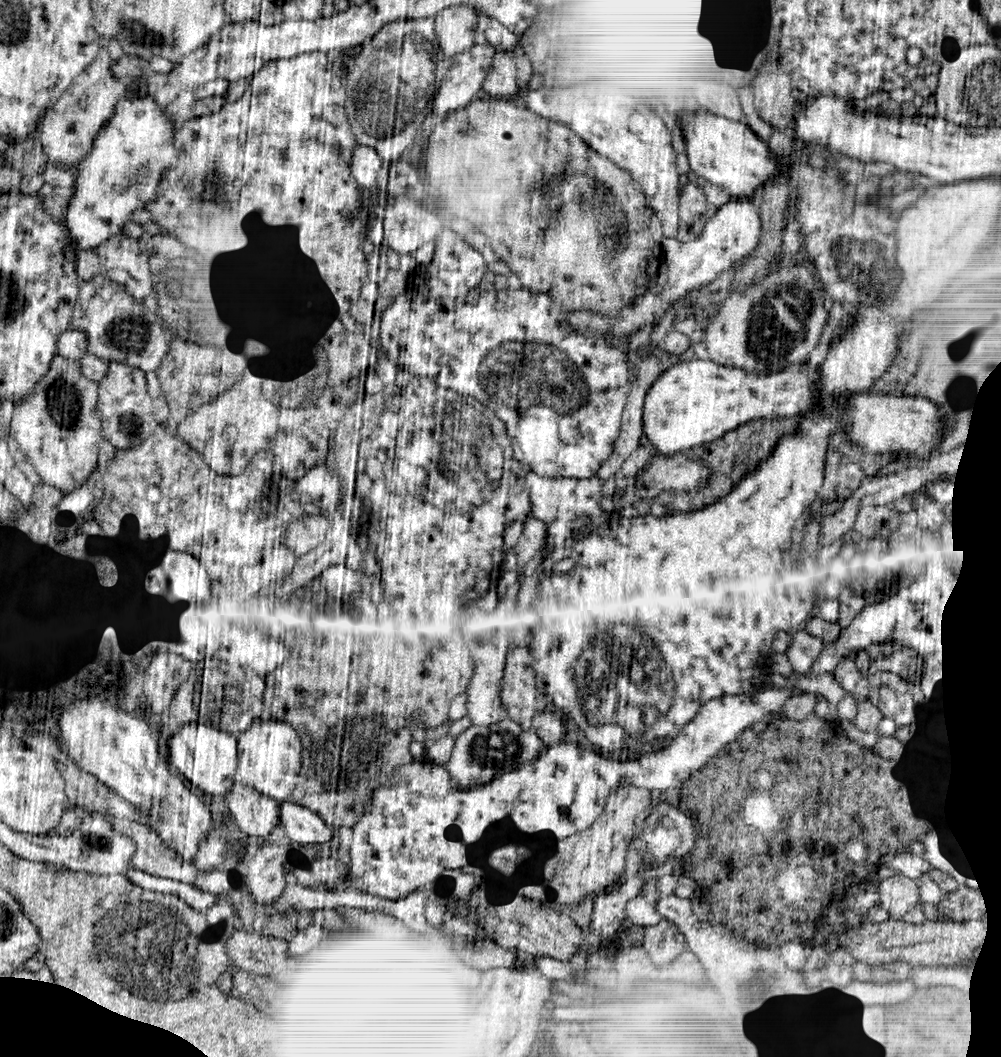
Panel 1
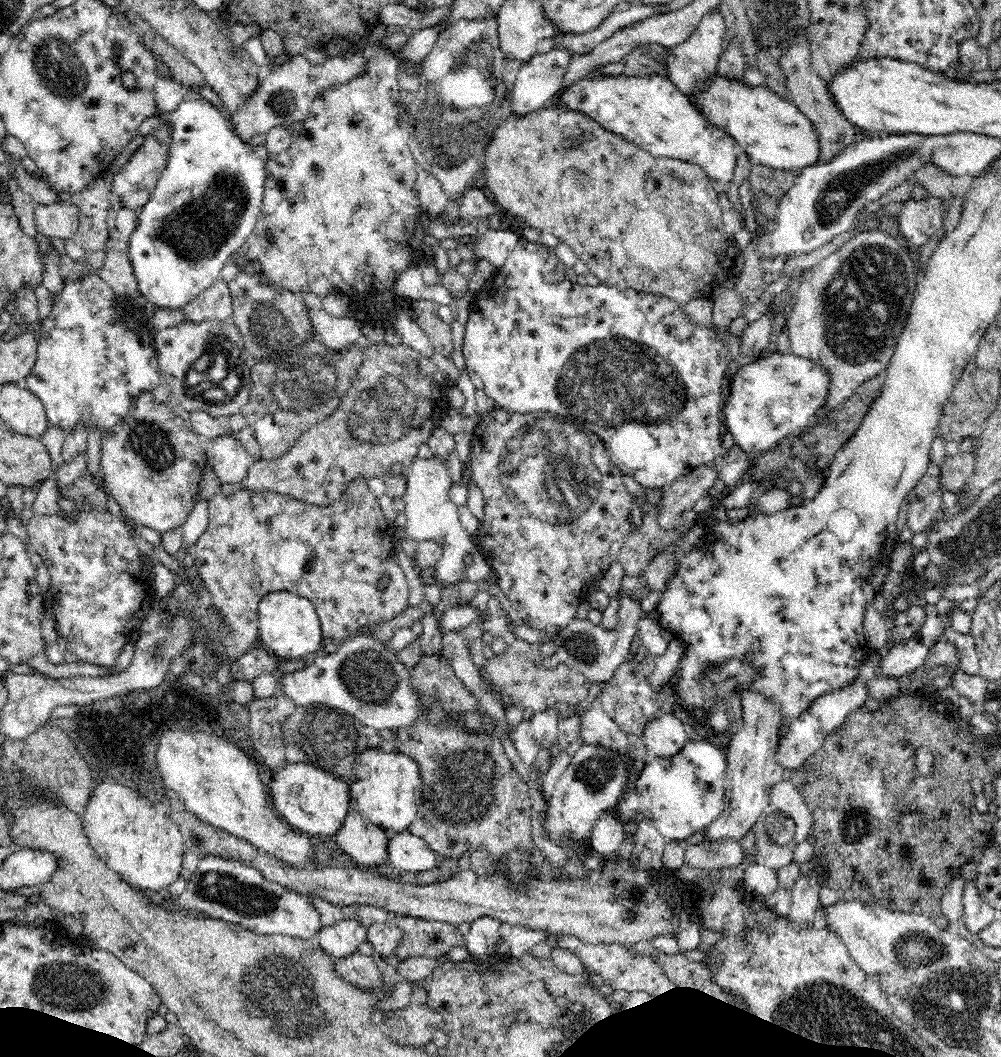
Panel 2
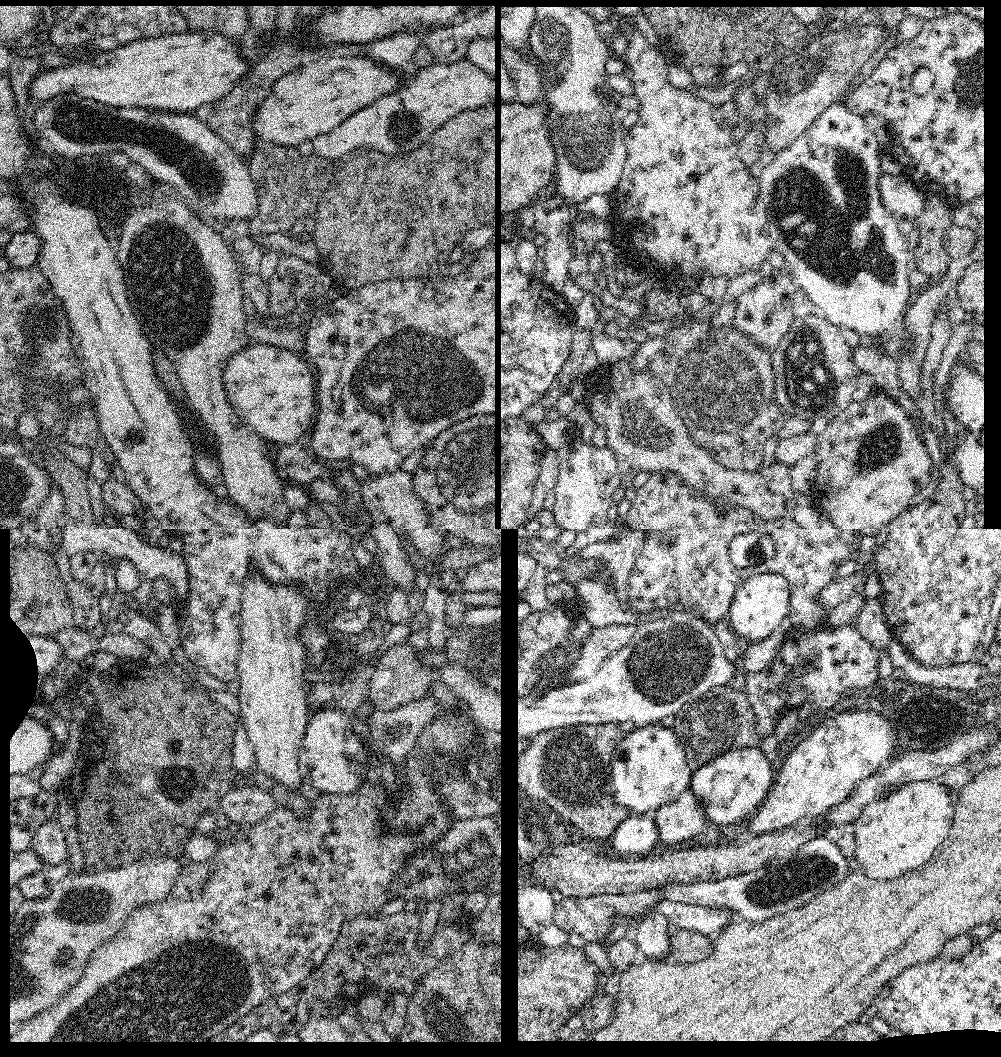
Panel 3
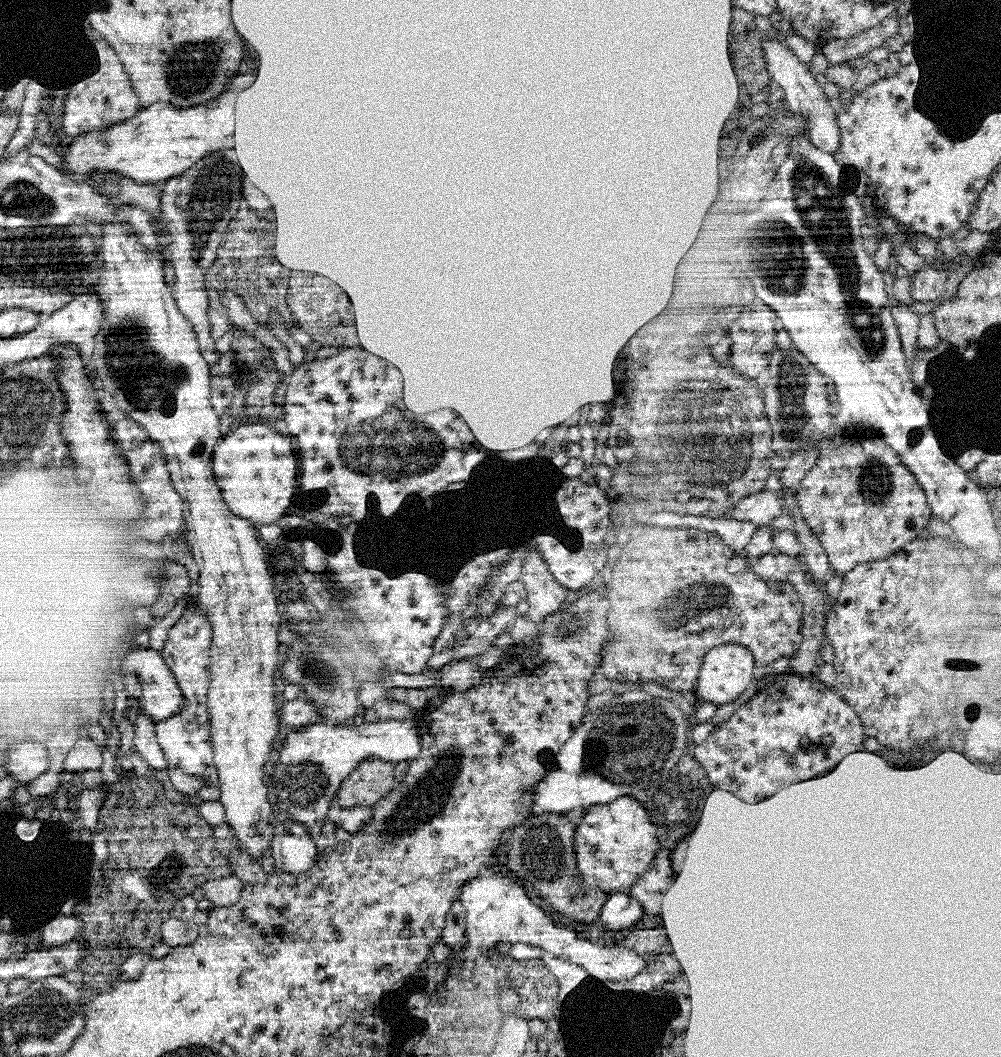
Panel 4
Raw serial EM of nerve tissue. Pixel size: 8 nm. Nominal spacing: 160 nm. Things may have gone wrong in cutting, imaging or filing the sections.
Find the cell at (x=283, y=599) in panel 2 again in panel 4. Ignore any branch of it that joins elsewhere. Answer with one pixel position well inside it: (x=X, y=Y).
(x=725, y=671)

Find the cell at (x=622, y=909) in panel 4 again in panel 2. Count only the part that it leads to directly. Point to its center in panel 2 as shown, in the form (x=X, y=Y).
(x=406, y=851)

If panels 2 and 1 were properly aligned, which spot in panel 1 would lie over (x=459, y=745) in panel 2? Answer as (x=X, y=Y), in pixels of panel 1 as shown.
(x=348, y=719)

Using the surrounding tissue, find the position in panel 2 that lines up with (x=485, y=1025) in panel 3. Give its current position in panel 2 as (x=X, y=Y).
(x=529, y=1049)

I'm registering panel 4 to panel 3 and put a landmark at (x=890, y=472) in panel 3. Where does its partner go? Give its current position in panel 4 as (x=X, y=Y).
(x=880, y=517)

